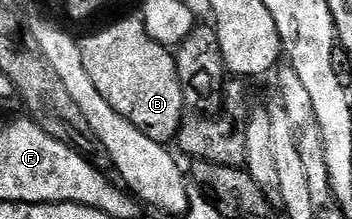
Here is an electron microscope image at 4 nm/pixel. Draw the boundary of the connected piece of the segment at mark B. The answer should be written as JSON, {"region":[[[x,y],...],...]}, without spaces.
{"region":[[[145,20],[118,21],[81,42],[86,72],[103,97],[119,113],[156,141],[170,143],[180,133],[186,112],[187,86],[179,62],[167,46],[150,36]]]}

